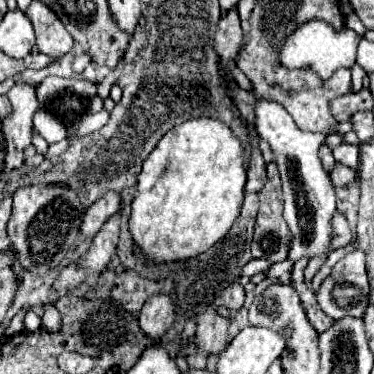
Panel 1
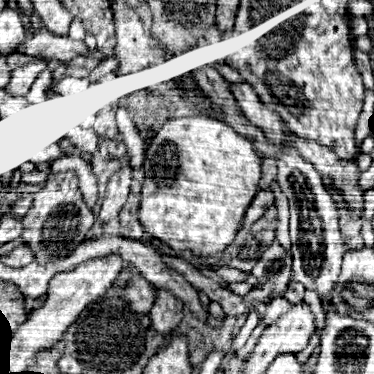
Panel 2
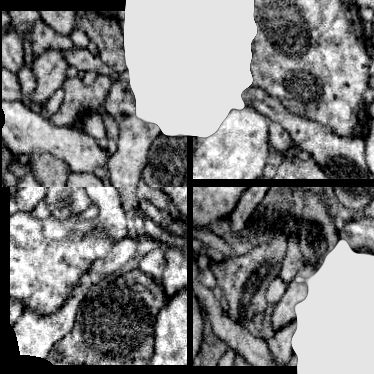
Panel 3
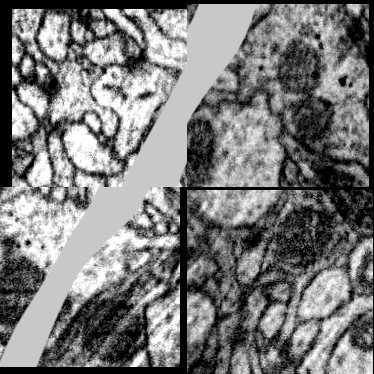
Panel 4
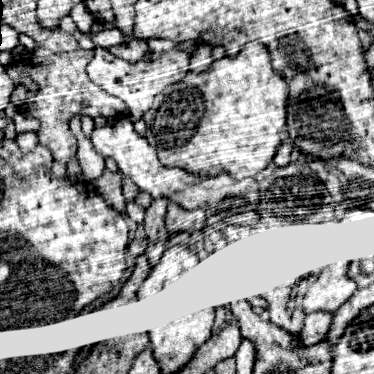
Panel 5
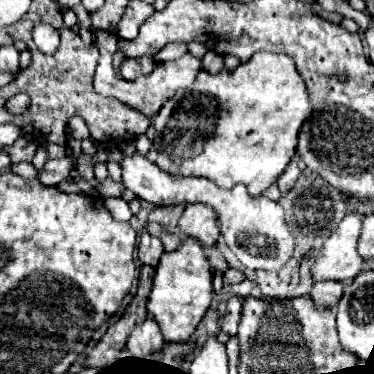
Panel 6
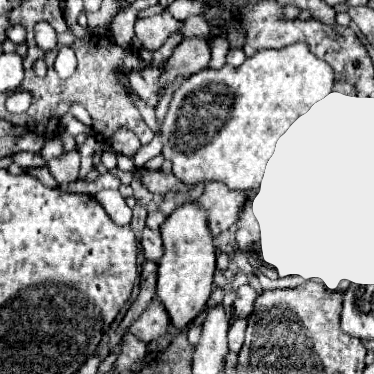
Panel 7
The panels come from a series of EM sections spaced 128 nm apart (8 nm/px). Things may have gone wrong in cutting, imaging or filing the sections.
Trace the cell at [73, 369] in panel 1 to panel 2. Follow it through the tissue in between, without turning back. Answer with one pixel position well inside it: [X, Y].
[72, 368]

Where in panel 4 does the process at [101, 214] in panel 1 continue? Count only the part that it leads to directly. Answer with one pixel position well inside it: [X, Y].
[134, 92]

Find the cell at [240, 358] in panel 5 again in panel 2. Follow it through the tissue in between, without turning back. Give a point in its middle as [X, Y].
[278, 306]

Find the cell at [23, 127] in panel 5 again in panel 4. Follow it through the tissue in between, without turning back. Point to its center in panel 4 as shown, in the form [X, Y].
[21, 165]

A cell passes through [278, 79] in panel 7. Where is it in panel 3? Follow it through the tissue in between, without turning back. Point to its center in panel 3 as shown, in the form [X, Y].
[203, 154]

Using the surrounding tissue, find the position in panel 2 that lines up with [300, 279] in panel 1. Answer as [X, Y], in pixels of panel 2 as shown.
[304, 289]

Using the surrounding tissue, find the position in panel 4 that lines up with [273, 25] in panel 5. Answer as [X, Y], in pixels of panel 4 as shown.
[291, 56]

